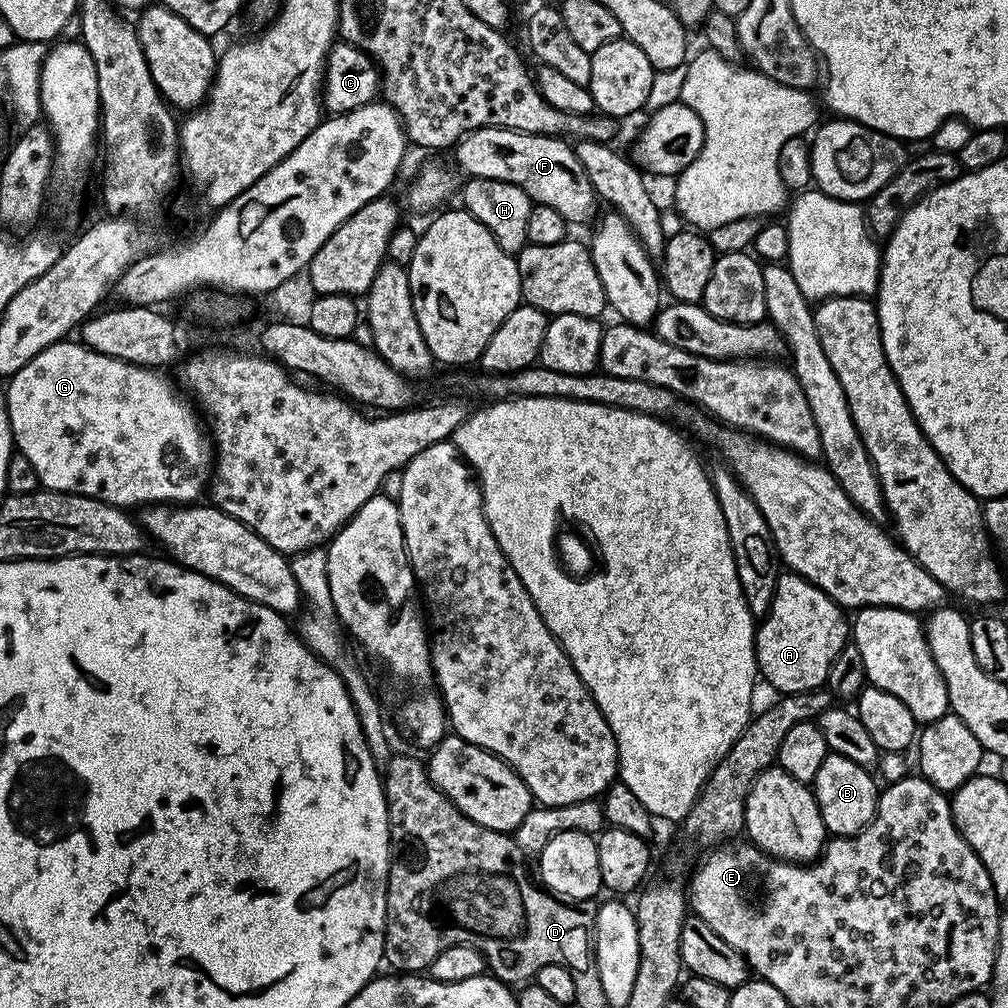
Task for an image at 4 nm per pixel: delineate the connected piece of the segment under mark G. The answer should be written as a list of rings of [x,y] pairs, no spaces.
[[[80,342],[68,343],[47,347],[7,381],[12,442],[15,451],[30,458],[41,485],[54,492],[89,496],[125,510],[132,510],[135,504],[199,501],[214,471],[214,444],[209,433],[200,429],[201,417],[193,401],[187,395],[179,396],[177,385],[172,385],[163,371],[98,354]]]

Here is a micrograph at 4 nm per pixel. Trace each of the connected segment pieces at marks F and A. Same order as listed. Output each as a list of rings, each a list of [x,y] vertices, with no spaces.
[[[479,128],[455,145],[455,167],[460,167],[468,178],[477,176],[510,182],[521,188],[533,204],[545,204],[558,210],[569,225],[576,226],[597,215],[598,197],[590,186],[590,178],[586,178],[582,162],[578,162],[575,147],[567,143],[567,139],[558,136],[519,132],[513,128]]]
[[[785,571],[776,579],[776,589],[772,605],[759,621],[756,629],[756,666],[761,677],[764,676],[777,688],[777,693],[812,692],[828,683],[830,666],[834,658],[850,640],[850,624],[839,604],[836,604],[818,586],[803,580],[795,572]]]

